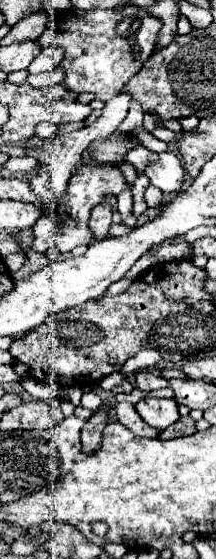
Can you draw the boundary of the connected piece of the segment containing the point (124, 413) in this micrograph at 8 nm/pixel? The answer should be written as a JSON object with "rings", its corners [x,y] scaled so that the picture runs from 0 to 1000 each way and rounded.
{"rings":[[[597,717],[542,721],[542,725],[532,725],[532,739],[542,739],[551,753],[560,753],[588,767],[606,767],[634,782],[690,782],[690,785],[718,785],[718,782],[727,782],[736,771],[727,771],[718,764],[681,760],[681,757],[644,746],[644,739],[625,735],[625,728],[616,728]]]}

